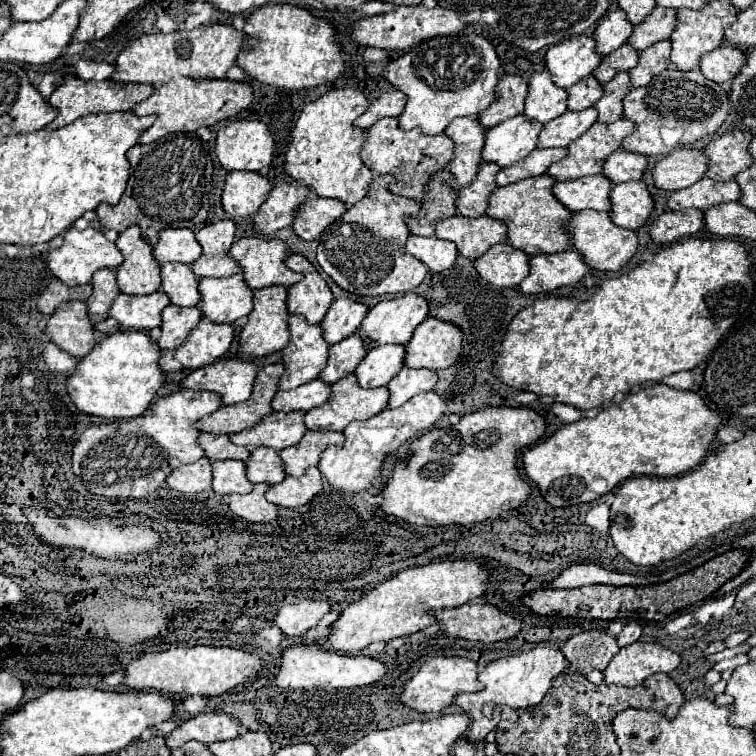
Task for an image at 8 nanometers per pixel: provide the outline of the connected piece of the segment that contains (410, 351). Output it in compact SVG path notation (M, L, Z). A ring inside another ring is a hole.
M425 319L405 345L405 367L445 369L453 365L461 351L461 329L439 319Z

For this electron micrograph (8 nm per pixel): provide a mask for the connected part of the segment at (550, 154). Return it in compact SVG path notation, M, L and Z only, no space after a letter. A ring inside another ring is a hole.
M533 149L521 163L505 167L497 173L497 185L505 187L527 177L543 175L549 165L561 161L567 155L567 149Z

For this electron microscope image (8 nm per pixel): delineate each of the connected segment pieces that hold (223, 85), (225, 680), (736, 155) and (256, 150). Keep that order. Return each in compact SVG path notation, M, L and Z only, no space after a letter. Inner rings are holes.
M173 79L161 87L155 87L153 93L137 103L131 113L135 115L157 115L155 123L139 137L137 143L153 143L169 133L191 133L199 127L209 127L215 125L217 121L229 119L233 115L237 115L241 109L247 109L253 101L253 89L249 83L235 83L235 81L227 81L227 79L203 79L203 81L195 81L195 79Z
M171 647L161 653L145 653L137 659L131 659L125 667L123 685L129 689L145 691L153 689L157 693L175 693L175 695L223 695L251 677L261 669L261 659L243 649L231 647Z
M741 129L711 139L703 147L703 153L709 159L705 177L715 181L729 181L739 171L749 167L749 163L755 163L755 159L747 151L751 139L753 139L751 131L741 131Z
M231 121L217 131L215 153L227 171L261 171L273 159L273 137L261 121Z

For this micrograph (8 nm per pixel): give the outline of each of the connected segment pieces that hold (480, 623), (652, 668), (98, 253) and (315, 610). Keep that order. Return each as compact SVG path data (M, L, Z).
M465 603L461 607L443 609L437 611L437 619L447 635L483 643L507 641L521 631L521 619L511 617L491 603Z
M633 643L621 647L603 671L605 685L641 685L653 673L671 673L681 663L679 655L659 643Z
M69 227L65 231L65 245L59 249L49 251L47 255L47 265L51 269L51 273L61 279L67 285L83 285L89 283L89 279L93 277L95 271L99 269L115 269L117 265L121 265L121 253L117 251L117 247L97 229L87 227L83 231L77 231L75 227Z
M301 601L295 605L283 605L275 615L273 623L289 637L303 635L305 631L317 627L321 617L329 613L327 601Z

